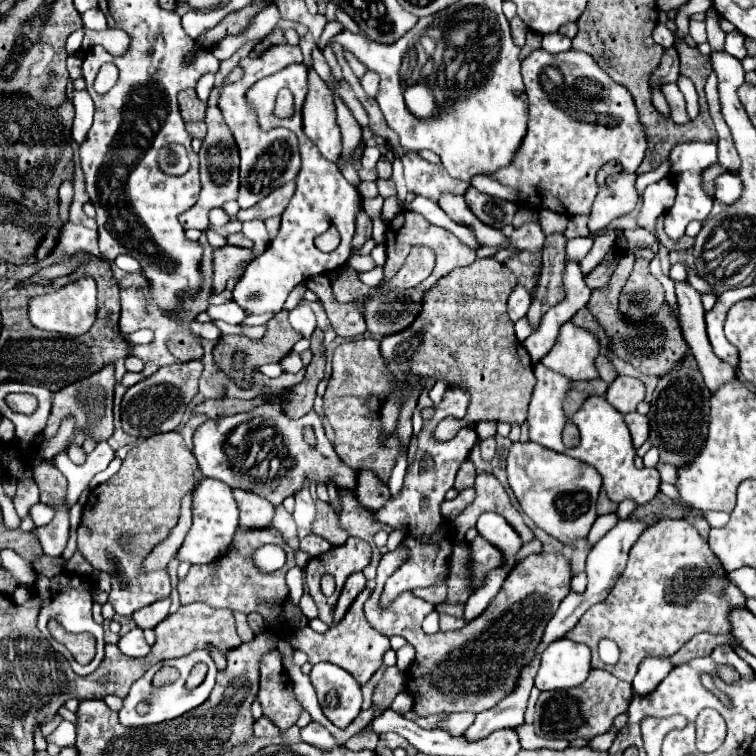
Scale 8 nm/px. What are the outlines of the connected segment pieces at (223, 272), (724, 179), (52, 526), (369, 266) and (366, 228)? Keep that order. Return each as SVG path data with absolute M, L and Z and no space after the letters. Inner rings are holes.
M222 246L214 250L214 290L226 290L228 278L240 278L246 264L250 264L254 252L238 246Z
M726 172L726 174L720 174L716 178L716 200L720 200L722 204L734 204L742 194L742 182L736 174L732 172Z
M60 504L56 508L56 516L48 526L36 528L34 534L38 536L42 550L46 556L58 558L62 556L66 542L68 542L68 530L70 530L70 520L68 520L68 508L64 504Z
M358 254L350 256L348 266L352 266L354 270L374 270L376 268L376 264L374 264L374 260L370 256L358 256Z
M360 208L356 220L356 234L352 238L352 248L360 248L368 238L372 238L372 220L364 212L364 208Z

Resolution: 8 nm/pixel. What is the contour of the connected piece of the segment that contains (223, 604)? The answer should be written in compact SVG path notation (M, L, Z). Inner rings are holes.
M268 528L268 530L236 530L234 542L232 542L232 550L228 554L224 554L218 562L210 564L200 564L200 566L192 566L190 572L186 574L186 578L182 578L178 582L178 592L180 592L180 602L182 604L190 604L190 602L204 602L212 608L230 608L236 612L258 612L262 614L266 628L272 630L278 626L278 616L280 612L276 612L276 608L272 608L274 604L282 604L288 598L288 586L286 586L286 572L294 566L294 550L284 542L284 538L280 536L278 530ZM264 544L278 544L284 548L286 552L286 564L282 570L274 572L274 574L262 574L254 568L252 564L252 552Z

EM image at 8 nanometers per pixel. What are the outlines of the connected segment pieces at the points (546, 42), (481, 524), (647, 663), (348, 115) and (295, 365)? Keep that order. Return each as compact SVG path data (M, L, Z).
M544 34L544 40L542 40L542 48L552 52L552 54L558 54L558 52L566 52L572 48L572 40L568 36L562 36L562 34Z
M486 512L478 518L478 524L476 524L478 532L490 542L494 544L498 550L504 552L506 556L506 562L504 566L512 566L514 564L514 556L518 554L520 546L522 546L522 538L520 534L498 514L494 512Z
M646 658L640 668L638 674L632 682L632 692L636 696L644 696L648 692L656 690L656 684L660 684L660 680L664 676L668 676L668 672L672 670L672 664L668 658Z
M330 88L334 102L336 102L336 116L338 116L338 126L342 130L342 158L348 162L350 154L356 150L356 146L362 140L362 126L358 124L358 120L352 116L352 112L348 110L348 106L344 104L344 100Z
M290 352L280 364L282 364L282 370L290 372L290 374L296 374L296 372L300 372L304 368L304 364L300 360L300 354L296 354L296 352Z

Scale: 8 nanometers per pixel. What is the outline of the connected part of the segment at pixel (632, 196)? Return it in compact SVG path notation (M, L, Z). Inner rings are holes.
M628 172L608 176L606 186L600 188L592 204L590 222L588 222L592 234L604 230L614 218L620 218L630 210L634 210L638 202L638 192L634 188L636 178L638 178L636 174L628 174Z

